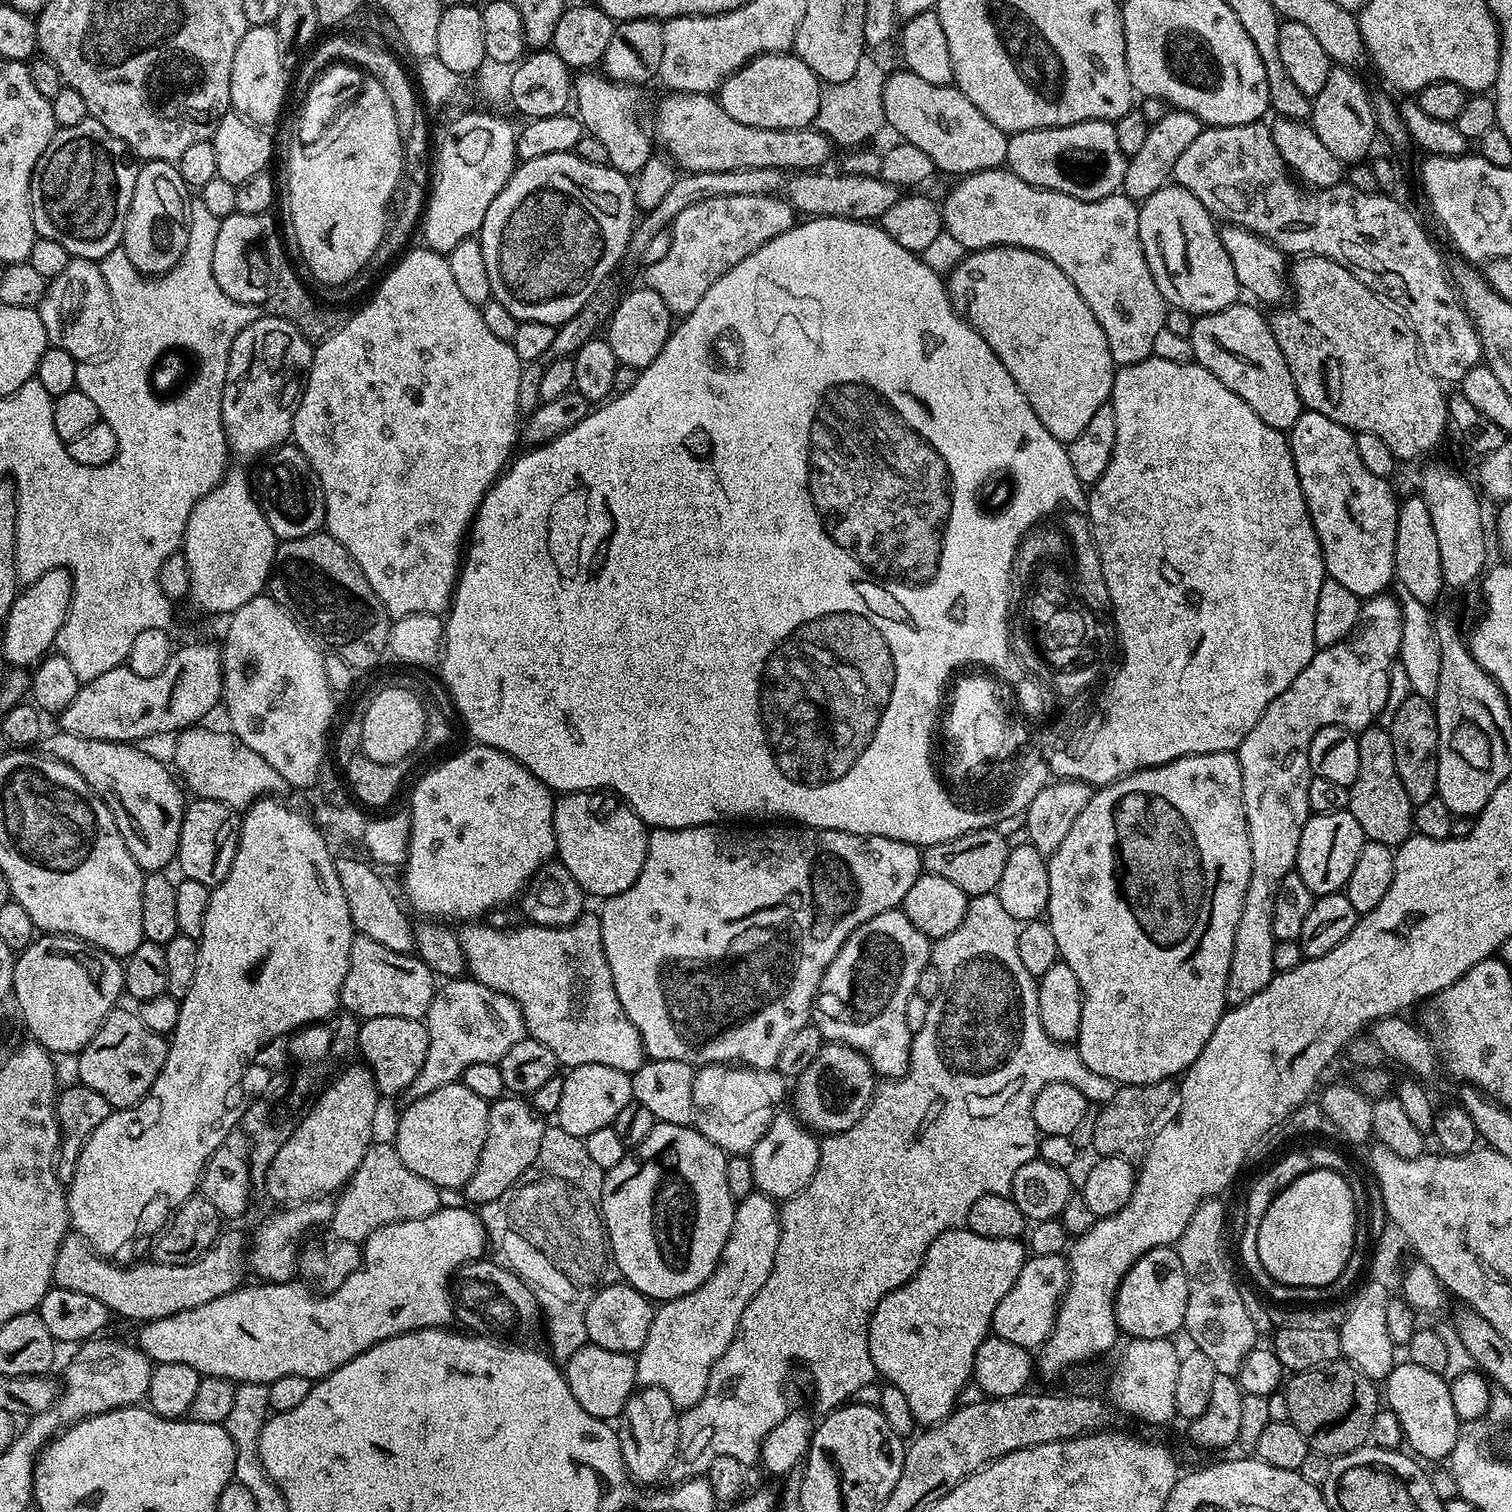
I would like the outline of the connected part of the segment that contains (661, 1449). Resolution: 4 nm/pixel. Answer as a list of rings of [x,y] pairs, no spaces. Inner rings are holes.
[[[641,1387],[632,1393],[626,1402],[624,1411],[618,1417],[618,1435],[620,1437],[620,1449],[622,1450],[622,1462],[626,1466],[629,1476],[637,1485],[652,1484],[664,1476],[664,1471],[671,1466],[672,1460],[677,1459],[680,1450],[680,1418],[682,1412],[661,1388]]]

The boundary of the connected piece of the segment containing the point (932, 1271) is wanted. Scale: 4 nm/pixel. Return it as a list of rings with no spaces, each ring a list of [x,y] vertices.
[[[967,1226],[951,1228],[934,1238],[920,1269],[901,1288],[878,1302],[868,1323],[870,1358],[877,1373],[906,1394],[910,1414],[914,1414],[917,1425],[939,1424],[954,1411],[959,1392],[972,1380],[974,1354],[978,1354],[978,1346],[992,1332],[994,1310],[1006,1298],[1010,1286],[1014,1286],[1014,1278],[1018,1278],[1025,1259],[1026,1248],[1019,1239],[986,1238],[974,1234]]]

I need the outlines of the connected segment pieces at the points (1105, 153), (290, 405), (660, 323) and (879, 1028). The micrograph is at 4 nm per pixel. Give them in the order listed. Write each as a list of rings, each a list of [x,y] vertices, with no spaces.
[[[1087,120],[1061,128],[1035,128],[1029,132],[1009,135],[1006,164],[1015,176],[1022,178],[1022,182],[1030,182],[1036,188],[1070,194],[1079,200],[1101,200],[1121,191],[1128,157],[1122,154],[1122,149],[1118,146],[1118,134],[1113,121]]]
[[[267,314],[261,315],[238,338],[234,338],[230,350],[230,362],[226,370],[226,382],[222,390],[222,426],[228,439],[231,455],[257,456],[263,458],[279,444],[289,443],[292,434],[292,419],[300,402],[301,381],[312,367],[313,341],[308,340],[288,320]]]
[[[646,286],[639,287],[621,295],[606,325],[606,339],[610,350],[614,350],[614,358],[618,358],[620,364],[642,370],[650,366],[658,354],[662,354],[662,346],[666,346],[674,327],[674,313],[668,309],[666,302],[662,302],[660,295],[654,294],[654,290]]]
[[[902,910],[862,922],[846,938],[824,971],[812,1006],[811,1023],[828,1042],[858,1050],[880,1078],[899,1078],[908,1069],[914,1033],[906,1026],[906,1002],[916,995],[918,974],[929,967],[933,941]]]

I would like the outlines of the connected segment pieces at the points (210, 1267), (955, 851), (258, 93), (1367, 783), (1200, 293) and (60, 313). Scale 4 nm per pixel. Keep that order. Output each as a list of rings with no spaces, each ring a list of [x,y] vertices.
[[[228,1232],[216,1237],[215,1244],[205,1250],[198,1260],[192,1264],[136,1264],[133,1268],[124,1268],[123,1263],[113,1262],[99,1252],[92,1251],[81,1236],[69,1234],[64,1237],[64,1242],[56,1254],[56,1265],[52,1271],[52,1283],[57,1288],[78,1290],[78,1294],[90,1294],[90,1298],[98,1298],[102,1306],[106,1306],[109,1313],[125,1316],[135,1322],[147,1322],[166,1318],[170,1314],[178,1314],[182,1310],[190,1310],[194,1306],[202,1306],[222,1294],[232,1292],[241,1287],[240,1280],[246,1273],[246,1236],[240,1232]]]
[[[995,827],[979,828],[958,838],[950,838],[950,842],[938,842],[923,849],[922,868],[924,872],[938,874],[938,878],[954,882],[954,886],[958,886],[958,890],[962,890],[970,898],[986,896],[995,893],[1006,866],[1009,847],[1009,841],[1004,841],[1000,830]]]
[[[253,24],[246,30],[242,42],[238,42],[238,50],[234,50],[234,66],[230,70],[230,98],[232,108],[241,116],[252,120],[255,124],[272,126],[284,108],[284,91],[290,88],[290,76],[286,73],[286,65],[280,47],[280,39],[275,27],[271,24]]]
[[[1368,726],[1357,735],[1358,742],[1358,778],[1354,778],[1348,789],[1348,806],[1346,811],[1358,818],[1365,837],[1374,842],[1389,846],[1399,846],[1406,842],[1414,832],[1414,805],[1398,778],[1394,766],[1394,746],[1387,731],[1377,726]]]
[[[1169,182],[1154,190],[1150,198],[1142,201],[1139,209],[1138,238],[1142,242],[1150,274],[1154,274],[1158,290],[1171,307],[1181,308],[1197,317],[1237,303],[1239,296],[1236,295],[1241,295],[1242,289],[1234,274],[1234,266],[1230,266],[1230,254],[1226,254],[1220,241],[1220,228],[1212,213],[1206,210],[1206,206],[1202,206],[1202,202],[1198,202],[1198,198],[1194,198],[1194,194],[1190,194],[1190,190],[1175,182]]]
[[[69,259],[66,270],[62,270],[62,274],[58,274],[53,280],[47,281],[46,291],[40,300],[38,311],[42,318],[42,326],[46,326],[49,345],[66,350],[66,354],[70,354],[77,362],[95,361],[103,357],[117,339],[116,307],[106,286],[106,278],[102,278],[102,270],[95,260]]]

